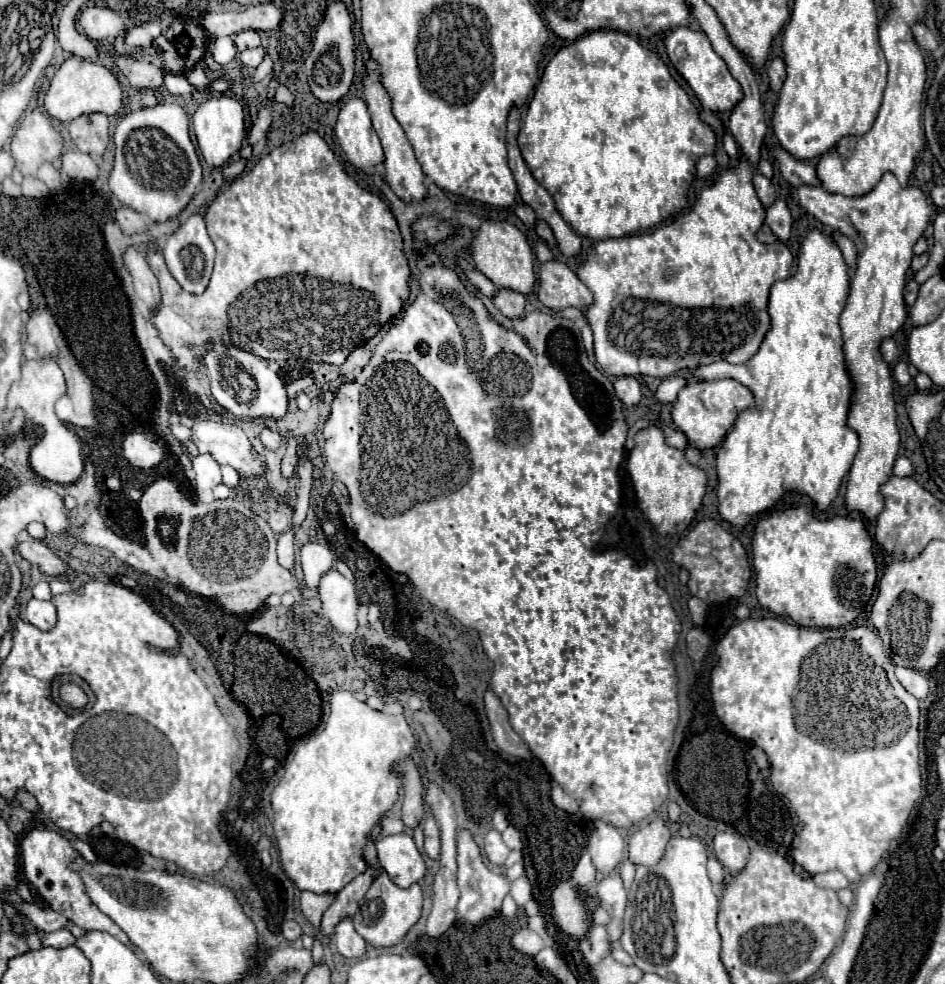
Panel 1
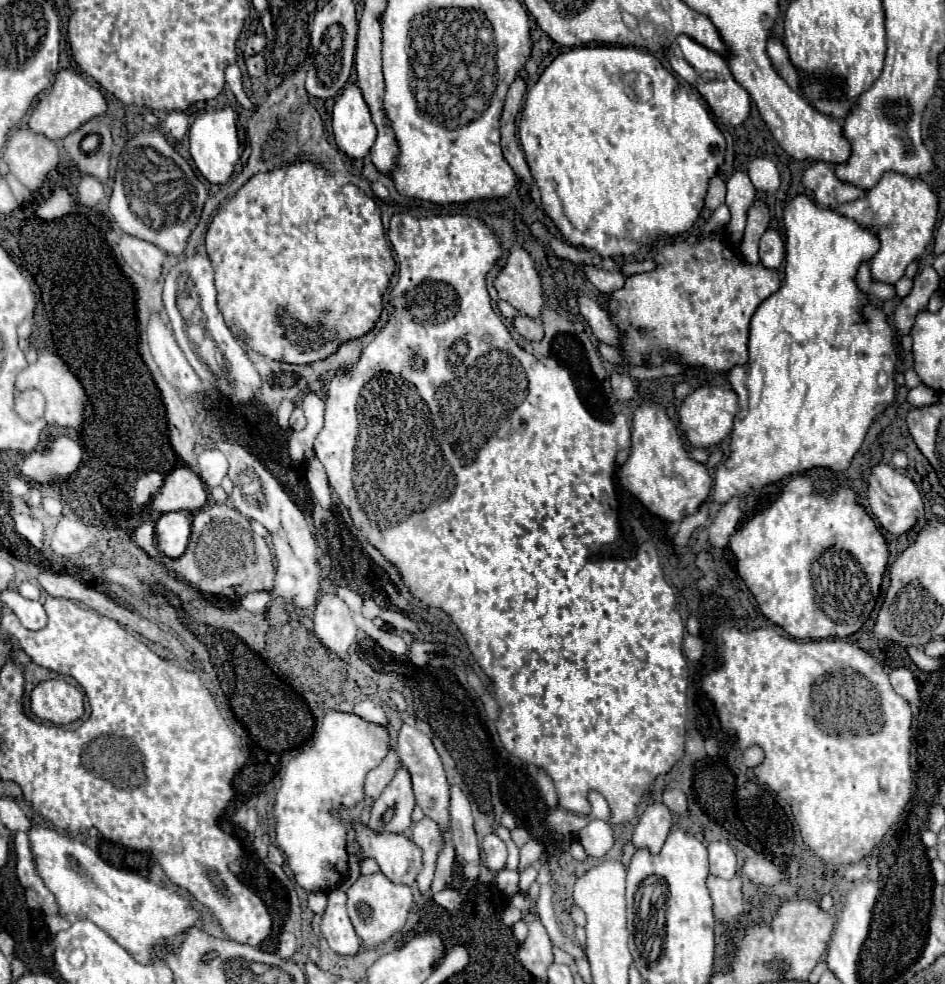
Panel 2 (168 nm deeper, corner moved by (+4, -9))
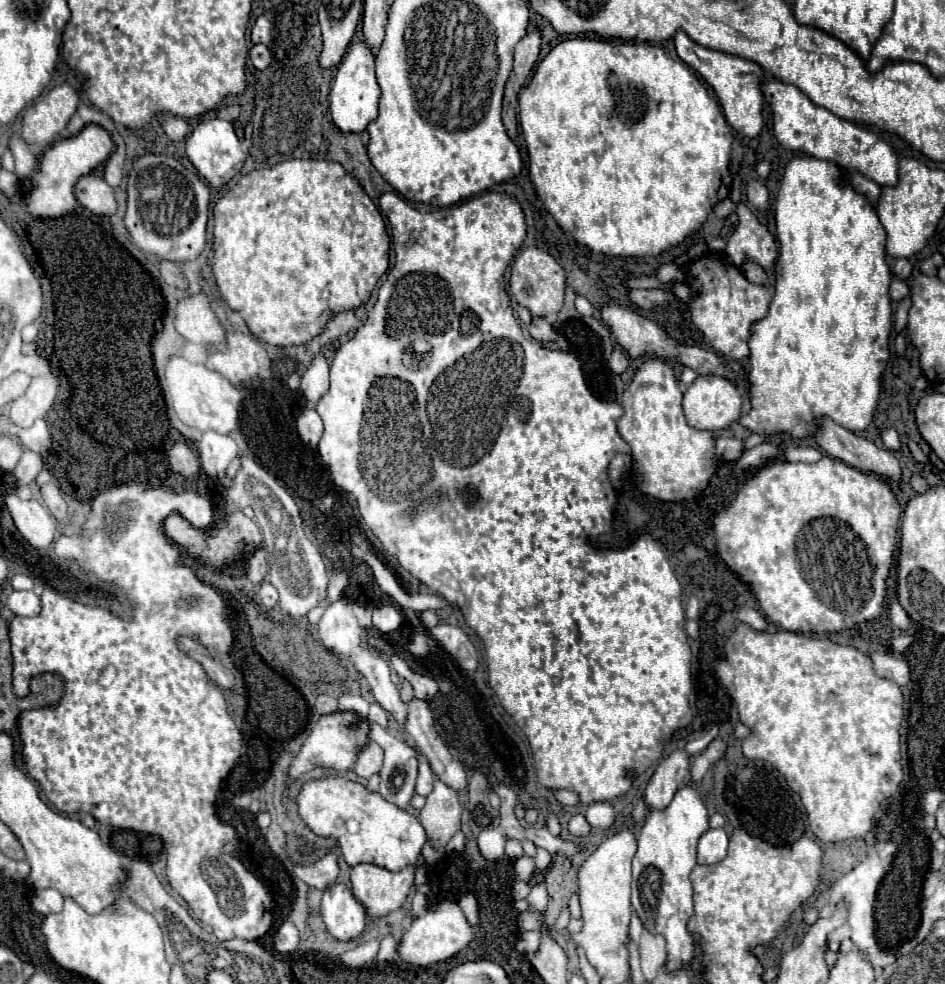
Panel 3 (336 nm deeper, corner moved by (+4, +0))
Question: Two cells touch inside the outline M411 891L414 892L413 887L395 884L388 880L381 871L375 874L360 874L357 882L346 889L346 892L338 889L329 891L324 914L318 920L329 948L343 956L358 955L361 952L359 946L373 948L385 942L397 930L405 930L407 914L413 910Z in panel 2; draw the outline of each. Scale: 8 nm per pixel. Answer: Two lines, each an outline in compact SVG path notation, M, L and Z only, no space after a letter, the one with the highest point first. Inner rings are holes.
M381 871L375 872L375 874L360 874L357 882L346 889L347 913L365 948L366 946L373 948L373 946L385 942L397 930L405 930L407 914L413 910L411 908L411 904L413 904L411 891L414 892L413 887L395 884L388 880Z
M342 890L329 891L324 914L318 920L329 948L343 956L358 955L363 943L355 932L347 913L347 895Z

